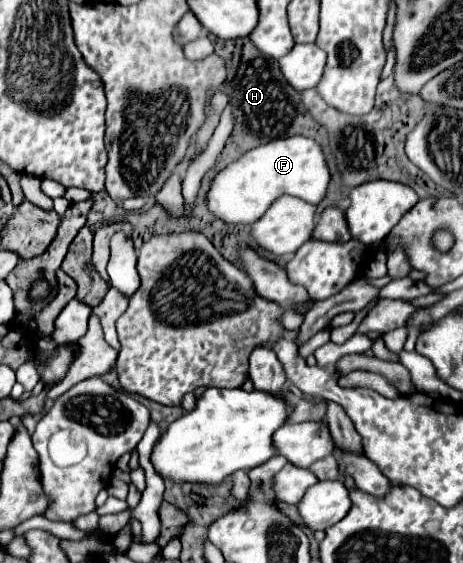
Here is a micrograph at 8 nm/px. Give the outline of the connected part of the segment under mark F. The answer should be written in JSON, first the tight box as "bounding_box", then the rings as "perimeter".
{"bounding_box":[206,138,330,224],"perimeter":[[[278,138],[276,142],[248,150],[248,154],[242,154],[236,162],[230,162],[224,170],[220,170],[206,194],[206,208],[226,224],[252,224],[280,194],[290,194],[304,202],[318,204],[326,194],[328,182],[330,170],[322,148],[312,138]]]}

